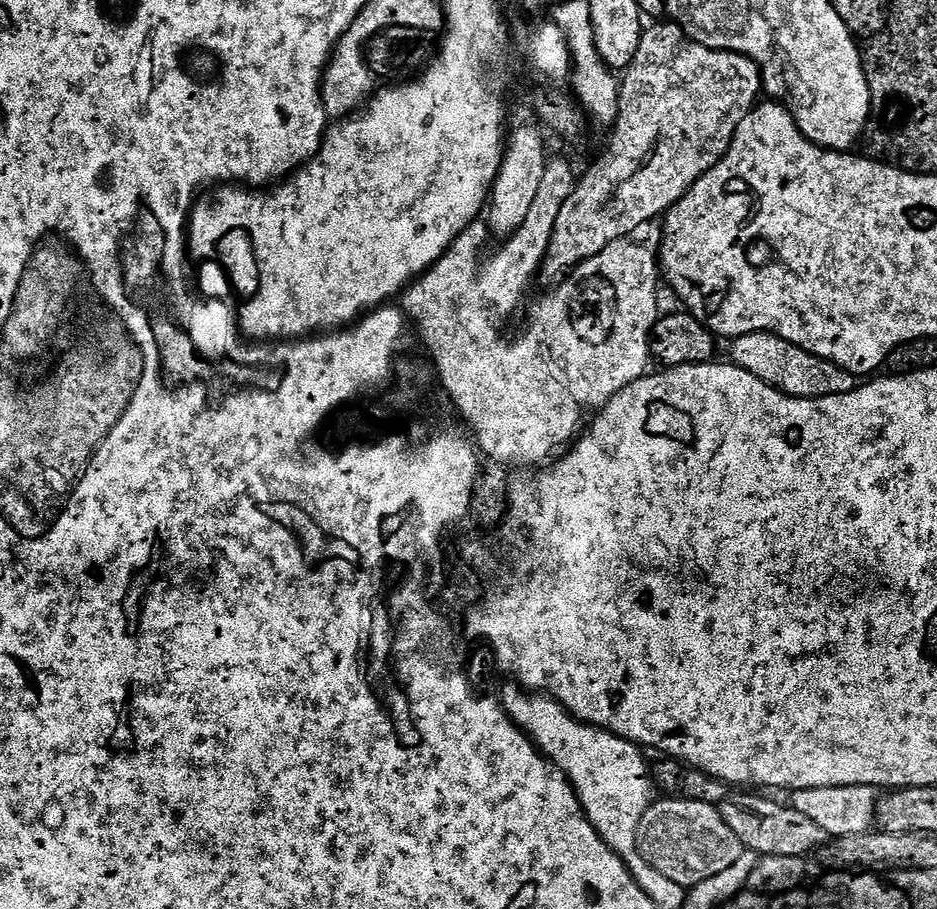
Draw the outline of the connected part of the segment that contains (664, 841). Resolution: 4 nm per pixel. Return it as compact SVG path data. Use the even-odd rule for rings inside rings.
M657 799L642 814L642 822L636 831L638 850L658 874L666 874L670 882L678 882L686 890L691 890L698 882L706 882L706 878L714 878L714 874L722 874L746 850L742 842L738 842L738 834L726 826L719 807L706 802L693 800Z

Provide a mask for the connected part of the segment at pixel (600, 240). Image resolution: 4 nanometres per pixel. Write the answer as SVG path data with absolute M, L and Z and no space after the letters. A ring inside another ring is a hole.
M662 22L653 23L656 24L653 28L645 27L641 31L638 50L623 73L623 76L625 75L624 80L622 76L619 81L620 105L618 106L618 118L610 129L612 141L608 144L608 152L602 153L589 166L588 173L581 180L579 177L575 181L570 198L566 198L566 202L562 202L562 210L558 210L558 222L554 222L554 230L547 237L548 249L544 252L544 276L548 280L552 280L551 282L567 277L577 265L597 256L602 250L606 250L606 246L610 242L631 237L635 228L640 228L643 224L650 223L655 216L660 218L667 214L688 193L690 186L694 186L694 182L698 182L698 178L702 178L702 174L710 171L728 153L728 147L732 145L732 139L738 130L738 126L750 115L752 109L757 107L758 100L756 100L756 95L761 95L762 92L762 73L759 66L749 56L743 56L741 52L723 52L722 50L707 48L698 42L690 40L688 35L677 24L671 22L658 23Z

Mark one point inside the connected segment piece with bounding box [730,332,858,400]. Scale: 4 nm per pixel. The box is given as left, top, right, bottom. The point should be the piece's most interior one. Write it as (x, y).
(772, 359)

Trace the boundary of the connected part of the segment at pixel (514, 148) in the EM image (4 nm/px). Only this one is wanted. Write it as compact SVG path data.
M520 128L507 137L502 166L492 183L490 203L486 208L486 223L493 233L515 232L526 220L526 214L530 214L534 198L538 198L538 186L542 186L542 174L546 174L550 153L544 149L545 133L536 128Z

